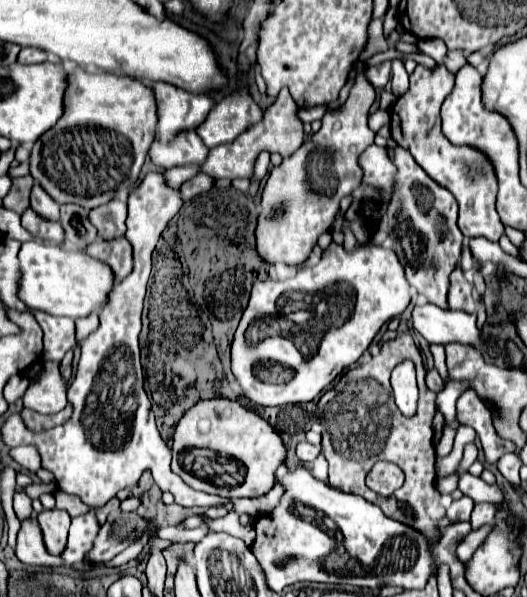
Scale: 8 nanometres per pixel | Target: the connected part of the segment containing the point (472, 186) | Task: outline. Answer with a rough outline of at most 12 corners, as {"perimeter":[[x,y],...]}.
{"perimeter":[[416,66],[391,136],[460,204],[466,238],[498,242],[498,180],[442,134],[446,66]]}

